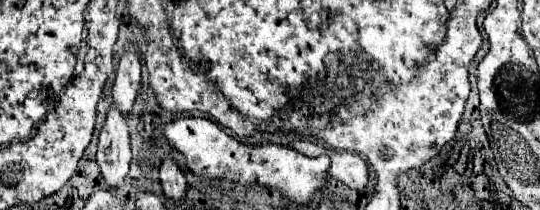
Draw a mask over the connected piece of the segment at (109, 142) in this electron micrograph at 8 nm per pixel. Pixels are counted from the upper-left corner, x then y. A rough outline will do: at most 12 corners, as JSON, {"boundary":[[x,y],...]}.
{"boundary":[[112,106],[96,162],[104,180],[126,178],[132,152],[126,116]]}

